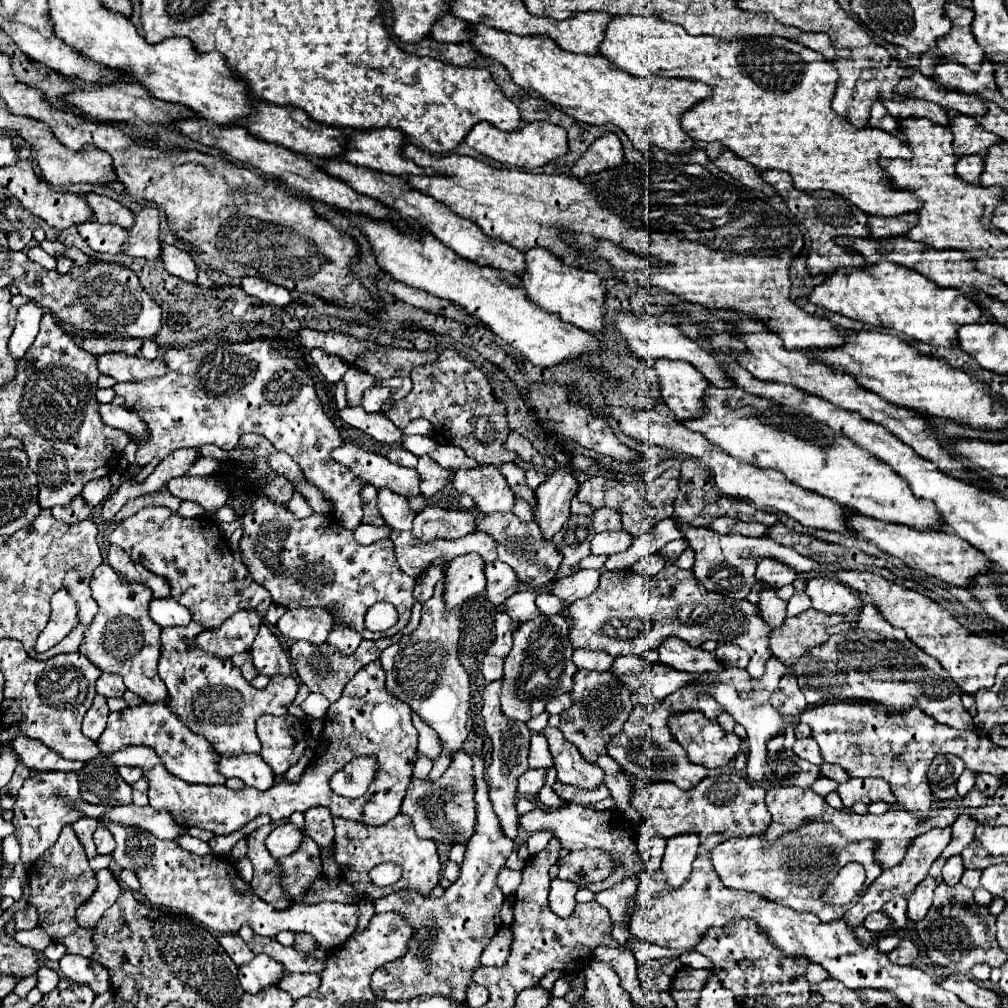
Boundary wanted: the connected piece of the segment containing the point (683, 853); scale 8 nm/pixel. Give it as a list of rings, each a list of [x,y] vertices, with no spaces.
[[[693,831],[673,835],[667,839],[661,871],[665,871],[669,885],[679,887],[689,877],[691,865],[697,857],[697,849],[699,849],[699,835]]]

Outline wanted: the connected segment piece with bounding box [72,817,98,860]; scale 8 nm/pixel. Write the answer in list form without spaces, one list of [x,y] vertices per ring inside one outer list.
[[[83,817],[83,821],[73,823],[72,828],[83,845],[88,860],[98,855],[97,851],[95,851],[95,843],[93,842],[93,833],[97,829],[97,819]]]

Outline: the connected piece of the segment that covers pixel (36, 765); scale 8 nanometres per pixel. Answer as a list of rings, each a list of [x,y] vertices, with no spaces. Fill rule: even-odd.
[[[17,737],[13,747],[21,761],[35,771],[79,771],[83,767],[81,761],[67,761],[55,755],[49,747],[25,737]]]

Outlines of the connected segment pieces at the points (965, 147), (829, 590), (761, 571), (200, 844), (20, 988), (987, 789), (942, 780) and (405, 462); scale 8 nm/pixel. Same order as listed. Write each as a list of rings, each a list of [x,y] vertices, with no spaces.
[[[955,115],[953,117],[953,127],[949,127],[953,133],[953,149],[959,157],[965,155],[987,155],[985,151],[991,145],[1001,143],[1001,137],[995,133],[985,131],[975,117],[965,117],[965,115]]]
[[[815,577],[808,581],[806,594],[812,602],[812,608],[828,613],[845,615],[845,621],[857,621],[863,601],[851,587],[845,587],[839,581],[827,577]]]
[[[763,557],[763,559],[757,563],[757,573],[755,573],[755,575],[757,575],[759,581],[771,583],[775,589],[793,583],[795,577],[797,577],[797,573],[795,573],[789,565],[781,563],[781,561],[777,561],[777,559],[769,559],[769,557]]]
[[[191,835],[181,837],[177,843],[179,843],[179,847],[185,847],[187,851],[197,853],[197,855],[211,855],[211,853],[213,853],[213,851],[211,851],[211,847],[209,847],[205,841],[195,839],[195,837],[191,837]]]
[[[34,973],[31,976],[20,980],[15,986],[13,993],[19,995],[19,997],[25,997],[27,993],[36,986],[37,981],[37,974]]]
[[[979,773],[979,775],[977,775],[975,787],[977,787],[981,793],[985,793],[987,797],[991,797],[991,795],[999,789],[999,785],[1001,785],[1001,781],[999,781],[997,777],[993,777],[993,775],[987,775],[987,773]]]
[[[937,755],[931,761],[931,767],[927,771],[931,793],[939,801],[955,799],[957,797],[955,785],[957,785],[959,775],[963,773],[963,769],[965,769],[965,765],[959,757],[955,757],[955,755]]]
[[[395,445],[395,447],[389,451],[387,459],[389,459],[391,463],[395,463],[395,465],[403,465],[403,467],[411,467],[411,469],[417,465],[417,457],[415,457],[413,453],[405,451],[405,449],[399,447],[399,445]]]

